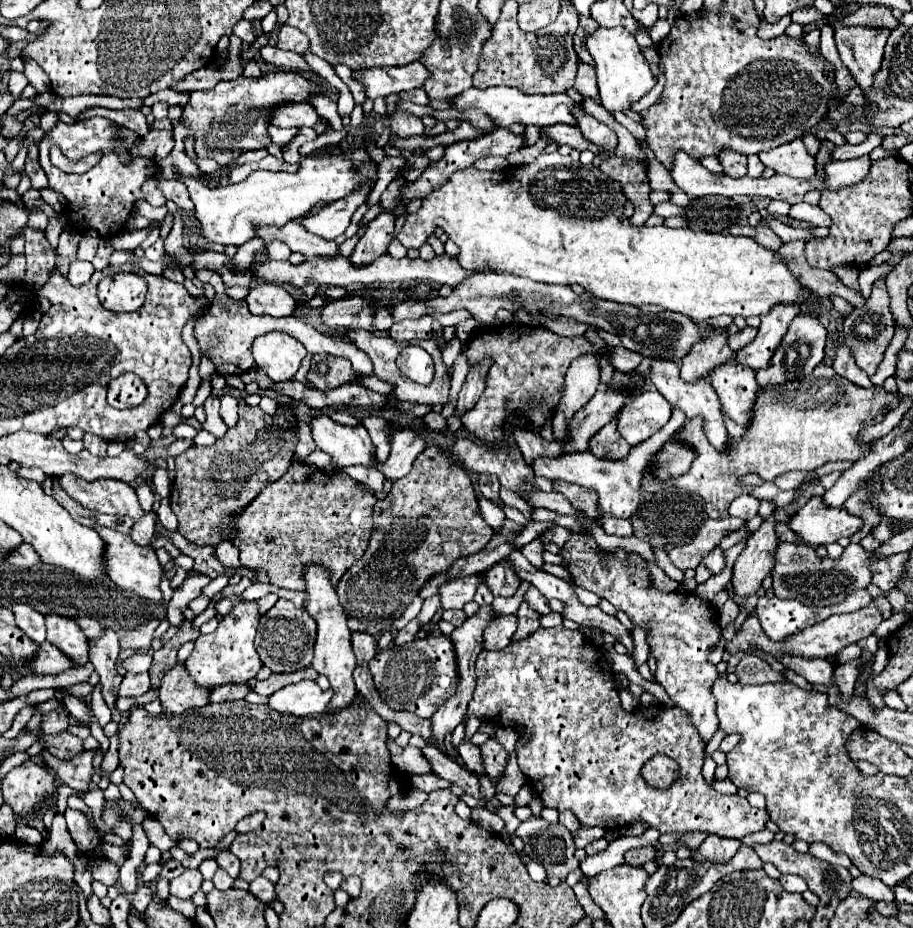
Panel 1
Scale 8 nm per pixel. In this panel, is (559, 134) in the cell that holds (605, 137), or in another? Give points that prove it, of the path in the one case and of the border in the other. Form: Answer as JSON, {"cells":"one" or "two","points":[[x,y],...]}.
{"cells":"two","points":[[577,126],[582,135],[589,142],[593,143],[593,146],[601,148],[599,155]]}

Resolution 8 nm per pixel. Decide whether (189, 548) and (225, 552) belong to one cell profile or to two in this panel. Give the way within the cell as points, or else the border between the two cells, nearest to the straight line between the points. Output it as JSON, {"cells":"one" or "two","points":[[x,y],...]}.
{"cells":"two","points":[[215,546],[215,557],[219,560],[219,563],[221,563],[221,565],[225,567],[225,569],[242,568]]}

